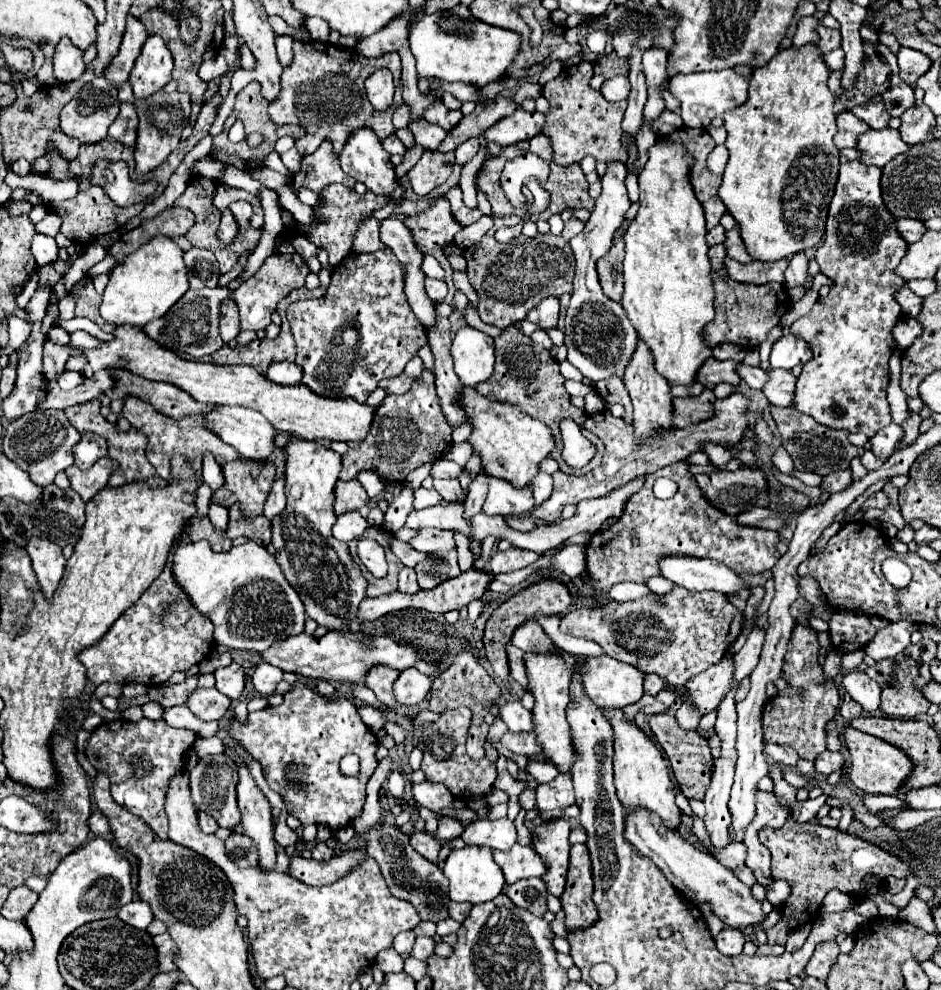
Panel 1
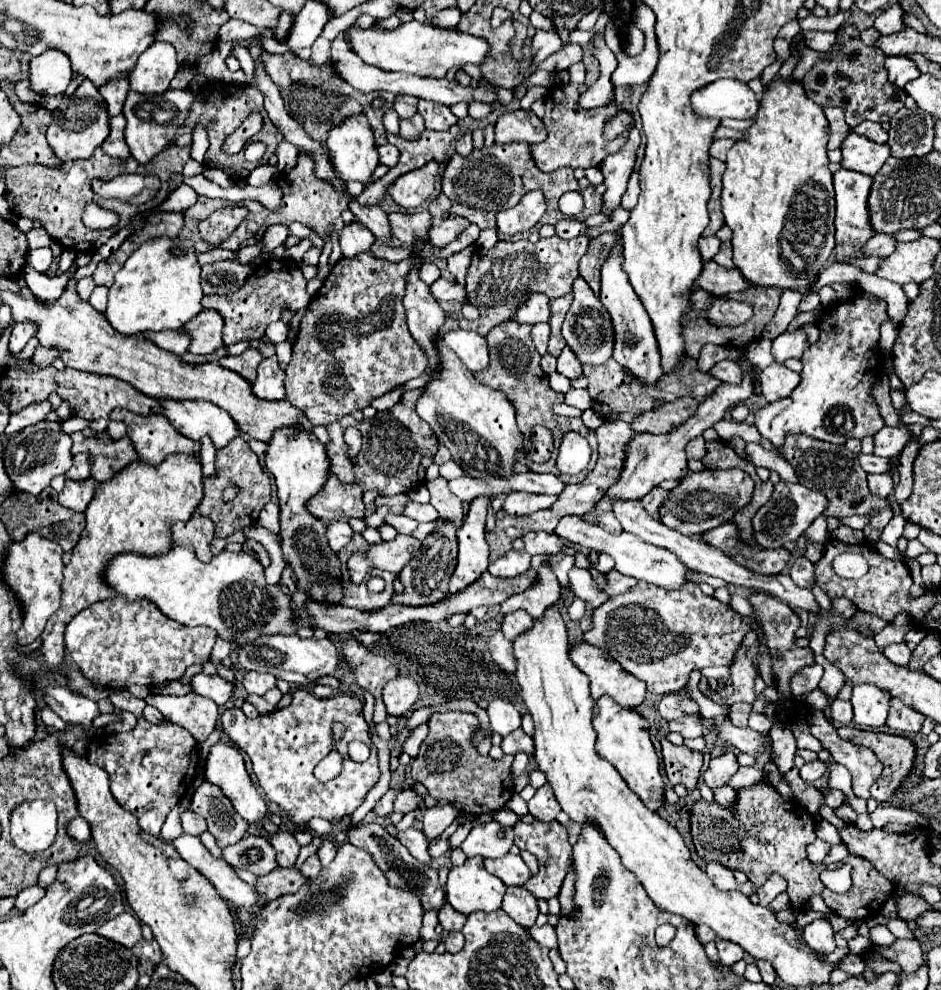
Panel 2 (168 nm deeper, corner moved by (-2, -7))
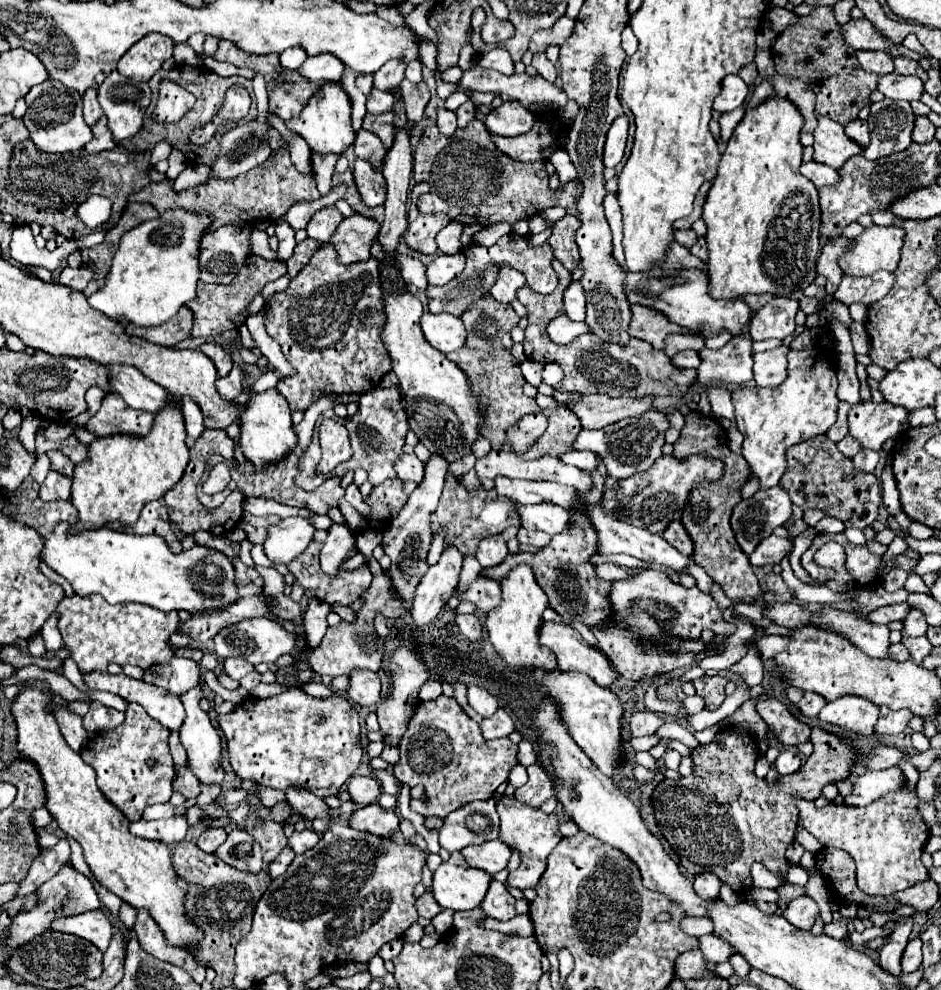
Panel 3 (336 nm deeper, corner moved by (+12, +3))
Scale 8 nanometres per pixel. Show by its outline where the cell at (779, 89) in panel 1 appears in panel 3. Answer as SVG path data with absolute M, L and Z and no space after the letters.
M767 97L761 105L757 105L757 109L749 109L745 113L745 117L741 119L741 123L735 127L731 139L727 141L727 149L721 155L719 161L719 171L717 177L713 179L713 185L709 189L707 201L703 205L703 221L707 223L707 249L709 249L709 291L711 297L719 297L719 299L733 299L733 297L741 297L747 293L773 293L773 295L791 295L793 291L803 291L807 285L813 283L817 271L815 271L815 263L817 263L817 251L819 251L819 227L821 227L821 209L819 209L819 191L817 187L799 173L799 167L803 163L803 145L799 141L801 135L801 127L803 127L803 117L799 113L799 109L791 103L785 101L785 97Z

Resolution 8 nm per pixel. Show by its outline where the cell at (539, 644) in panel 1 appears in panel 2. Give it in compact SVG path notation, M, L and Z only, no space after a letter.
M513 611L513 613L507 613L503 615L503 621L501 621L501 627L503 627L503 635L513 641L515 635L521 635L523 631L527 631L527 627L531 627L533 623L533 617L527 613L527 611Z

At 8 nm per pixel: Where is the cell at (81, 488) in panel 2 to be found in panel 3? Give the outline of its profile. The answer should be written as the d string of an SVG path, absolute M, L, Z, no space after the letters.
M49 471L47 479L41 483L39 497L43 501L57 501L57 499L69 499L71 497L71 483L73 479L67 475L61 475L57 471Z

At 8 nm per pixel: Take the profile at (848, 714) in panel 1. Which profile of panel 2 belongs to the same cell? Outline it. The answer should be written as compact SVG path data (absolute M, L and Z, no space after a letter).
M833 699L829 703L831 709L831 721L837 725L851 725L851 701Z

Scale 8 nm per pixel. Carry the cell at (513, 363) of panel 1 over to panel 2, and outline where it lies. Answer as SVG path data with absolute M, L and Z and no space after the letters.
M509 319L509 321L503 321L501 325L493 327L493 329L487 333L485 339L487 339L487 345L489 345L489 359L491 359L491 361L489 361L489 367L487 367L487 369L477 371L477 373L473 373L473 375L475 375L475 379L477 379L479 383L483 383L483 385L487 385L487 387L493 387L493 389L499 389L499 391L503 391L503 393L507 395L507 399L511 401L511 405L515 407L515 413L517 413L517 427L519 427L519 431L523 433L525 438L524 450L527 451L529 447L532 447L531 429L533 429L535 425L543 425L543 427L551 429L551 431L553 431L553 437L555 437L555 451L553 451L553 455L551 455L551 459L549 459L547 463L541 463L541 465L539 465L539 463L533 463L533 461L527 459L525 452L517 453L517 462L527 465L531 471L553 473L553 475L557 475L565 484L574 482L576 484L583 481L589 474L588 471L584 471L575 475L575 478L572 478L563 475L563 473L555 467L557 449L559 449L561 439L563 439L565 433L577 431L577 433L583 435L583 437L587 439L587 443L591 445L592 456L589 463L590 467L594 467L598 457L596 434L583 425L581 417L579 417L579 419L569 419L569 417L557 417L557 415L551 413L551 405L553 405L553 403L563 403L563 395L549 389L549 379L547 379L547 375L543 373L543 369L539 367L539 359L541 359L541 357L539 357L539 353L535 351L533 341L531 341L531 325L521 325L521 323L517 323L515 319Z

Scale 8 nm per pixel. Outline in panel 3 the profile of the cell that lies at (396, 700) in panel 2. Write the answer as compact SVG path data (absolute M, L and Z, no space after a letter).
M353 671L351 673L351 687L349 687L349 697L353 703L363 705L363 707L375 707L381 697L381 683L377 673L373 671Z

